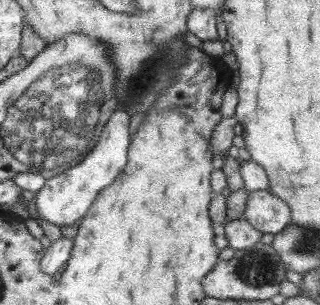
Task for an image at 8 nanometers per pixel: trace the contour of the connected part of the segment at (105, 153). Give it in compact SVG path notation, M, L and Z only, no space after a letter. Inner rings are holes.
M118 106L114 114L103 125L102 136L99 137L95 148L87 154L87 158L83 158L78 166L73 166L67 170L67 173L46 179L43 186L34 194L33 202L37 218L59 227L79 222L85 216L99 192L111 185L124 170L123 166L126 166L125 156L129 156L127 154L127 146L129 146L127 124L129 124L127 113Z

